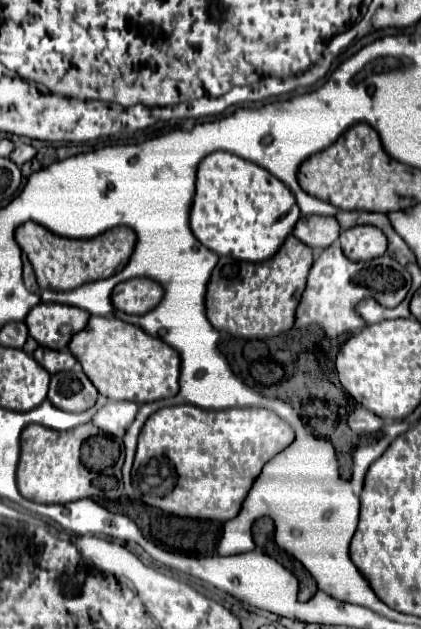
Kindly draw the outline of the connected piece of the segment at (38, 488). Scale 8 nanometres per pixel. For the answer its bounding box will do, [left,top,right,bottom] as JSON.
[17,424,103,504]

